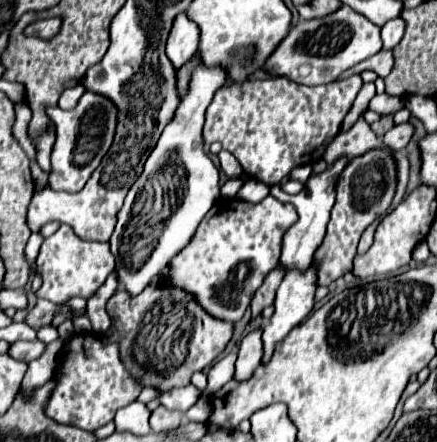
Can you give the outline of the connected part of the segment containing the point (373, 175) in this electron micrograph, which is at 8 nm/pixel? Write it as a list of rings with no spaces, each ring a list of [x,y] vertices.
[[[386,149],[370,151],[362,157],[350,159],[348,167],[338,177],[338,195],[332,207],[332,219],[328,223],[328,233],[324,243],[318,247],[314,259],[318,259],[318,285],[330,285],[334,279],[342,277],[352,269],[352,259],[356,255],[356,245],[364,229],[390,205],[396,187],[394,159]]]

